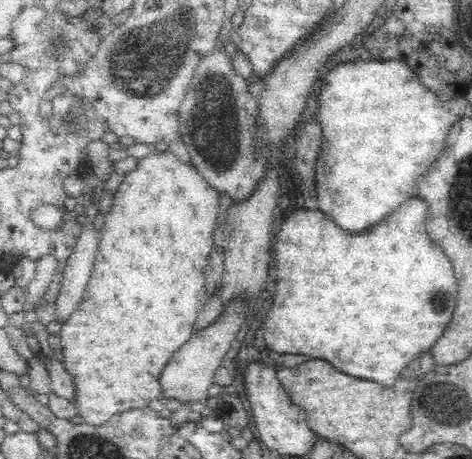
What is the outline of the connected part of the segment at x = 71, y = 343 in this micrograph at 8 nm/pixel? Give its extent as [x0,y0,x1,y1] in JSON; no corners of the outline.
[59,149,220,427]

